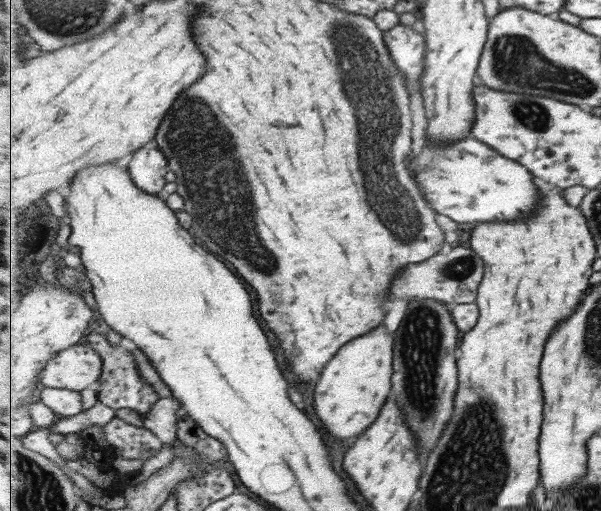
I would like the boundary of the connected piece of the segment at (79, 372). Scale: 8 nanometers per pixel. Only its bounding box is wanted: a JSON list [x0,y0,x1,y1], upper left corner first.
[42,344,103,392]

